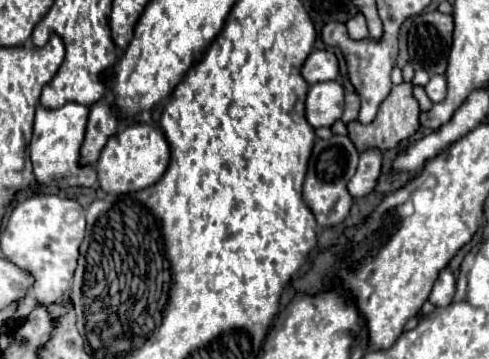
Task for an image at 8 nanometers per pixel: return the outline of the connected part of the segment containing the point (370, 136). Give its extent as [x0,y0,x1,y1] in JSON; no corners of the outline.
[347,82,419,150]

